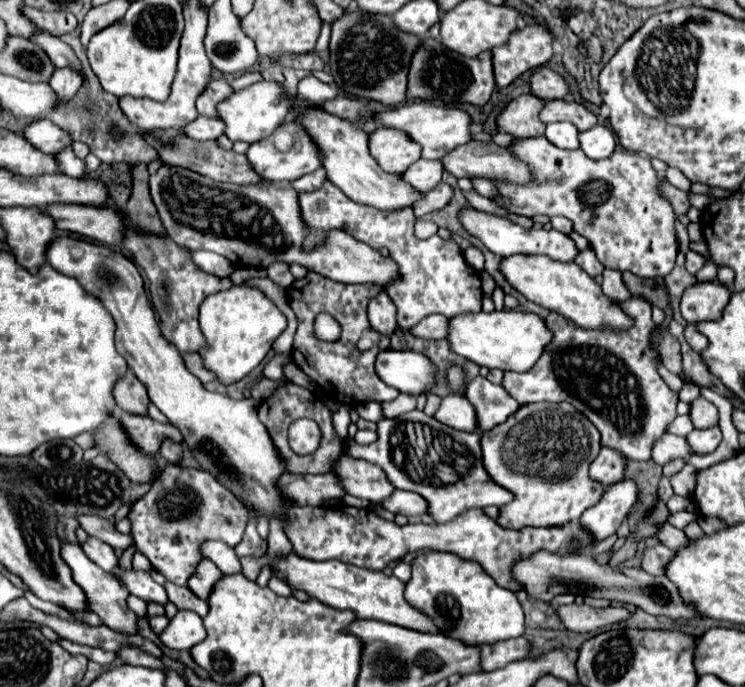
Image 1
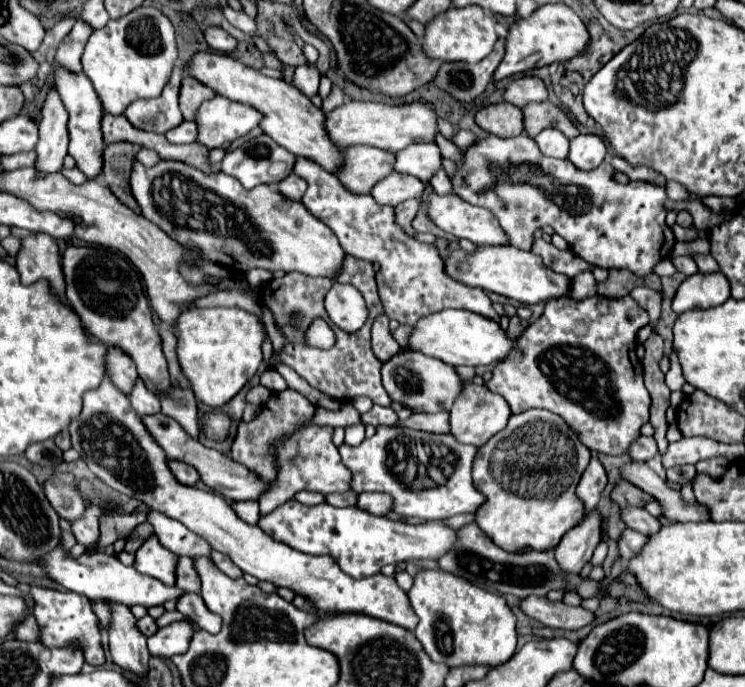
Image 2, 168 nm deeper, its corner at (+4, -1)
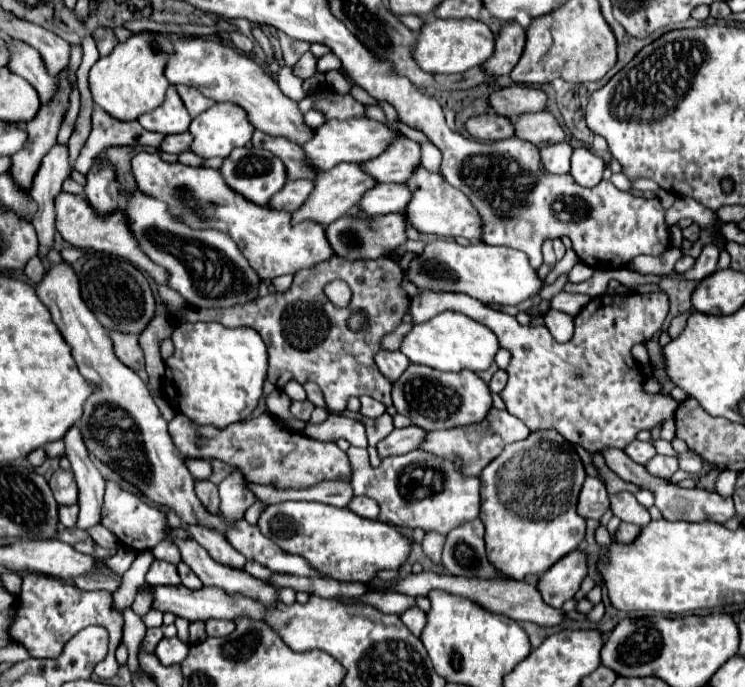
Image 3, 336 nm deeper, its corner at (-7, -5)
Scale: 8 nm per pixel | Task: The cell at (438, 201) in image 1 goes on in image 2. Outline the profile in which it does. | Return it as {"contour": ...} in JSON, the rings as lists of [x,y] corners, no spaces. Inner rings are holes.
{"contour":[[[409,199],[409,201],[403,201],[403,203],[399,203],[399,205],[395,207],[395,223],[397,223],[405,233],[411,233],[411,231],[409,231],[409,223],[413,221],[419,205],[421,205],[421,201]]]}

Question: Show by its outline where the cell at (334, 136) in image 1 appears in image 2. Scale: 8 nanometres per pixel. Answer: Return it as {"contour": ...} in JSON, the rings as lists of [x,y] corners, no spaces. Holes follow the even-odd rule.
{"contour":[[[213,51],[197,53],[185,65],[185,69],[189,71],[191,77],[195,77],[201,85],[207,85],[209,89],[213,89],[217,95],[227,97],[229,101],[251,105],[253,109],[257,109],[263,115],[263,119],[259,123],[263,133],[269,135],[281,147],[289,149],[289,153],[309,157],[309,159],[321,163],[323,169],[333,171],[333,173],[337,171],[337,165],[341,165],[343,151],[337,149],[329,141],[329,135],[323,129],[325,127],[323,125],[325,113],[321,109],[317,109],[309,101],[309,97],[305,97],[293,85],[285,83],[283,79],[265,77],[257,69],[251,69],[251,67],[243,65],[241,61],[233,59],[231,55],[221,55],[221,53],[213,53]]]}

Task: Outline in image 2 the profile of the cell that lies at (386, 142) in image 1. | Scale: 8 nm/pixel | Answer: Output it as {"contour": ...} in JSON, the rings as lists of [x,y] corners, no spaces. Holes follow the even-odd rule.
{"contour":[[[355,145],[353,149],[345,149],[345,157],[339,165],[339,169],[335,171],[335,177],[341,181],[341,185],[351,191],[351,193],[369,193],[369,189],[381,179],[389,175],[389,151],[383,149],[373,149],[373,147],[365,147],[365,145]]]}

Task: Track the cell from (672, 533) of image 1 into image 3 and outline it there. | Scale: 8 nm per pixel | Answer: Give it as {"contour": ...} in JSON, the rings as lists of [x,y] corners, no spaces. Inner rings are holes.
{"contour":[[[632,493],[610,495],[610,509],[624,523],[632,523],[632,525],[638,525],[638,527],[646,527],[652,521],[648,509],[642,507]]]}

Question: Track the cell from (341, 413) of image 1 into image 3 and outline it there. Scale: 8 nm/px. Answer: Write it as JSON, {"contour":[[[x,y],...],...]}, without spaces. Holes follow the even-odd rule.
{"contour":[[[176,413],[168,423],[168,431],[182,457],[222,459],[232,467],[238,467],[250,483],[258,485],[272,485],[276,489],[308,489],[320,481],[348,481],[352,475],[348,457],[336,443],[316,441],[282,429],[270,413],[224,429],[216,429],[214,425],[196,425],[194,421],[188,421],[184,413]]]}

